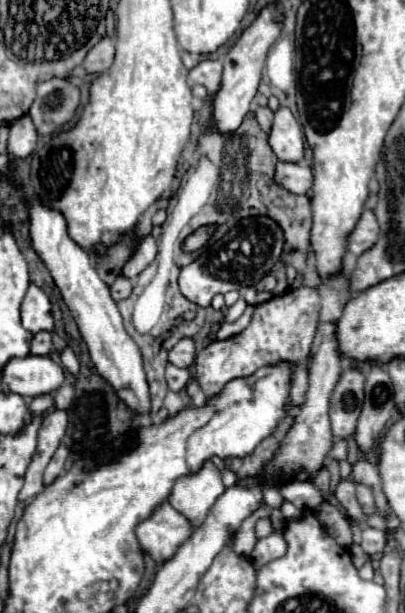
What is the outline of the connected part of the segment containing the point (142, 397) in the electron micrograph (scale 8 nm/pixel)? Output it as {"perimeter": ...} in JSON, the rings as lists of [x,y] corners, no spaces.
{"perimeter":[[[33,197],[33,205],[29,207],[31,215],[31,241],[33,249],[39,253],[39,257],[45,261],[51,277],[55,279],[55,285],[59,287],[65,305],[69,307],[83,341],[87,343],[91,361],[99,375],[111,383],[117,397],[137,415],[149,415],[151,413],[151,395],[149,395],[149,383],[147,373],[143,369],[143,357],[139,347],[133,343],[133,339],[127,335],[121,313],[117,309],[117,303],[109,295],[109,287],[99,279],[91,257],[87,251],[83,251],[73,239],[67,235],[67,223],[65,217],[59,211],[53,211],[45,207],[37,197]]]}

